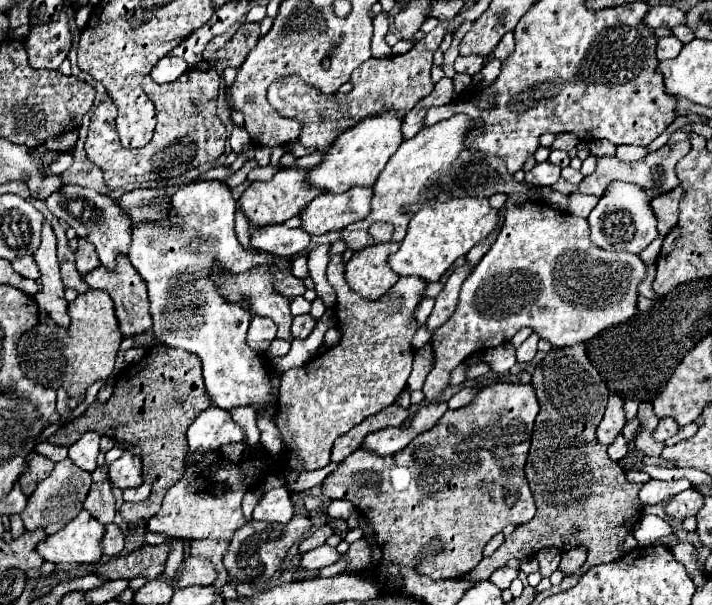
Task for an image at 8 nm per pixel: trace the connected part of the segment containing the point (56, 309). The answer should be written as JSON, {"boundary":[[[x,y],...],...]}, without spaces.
{"boundary":[[[46,220],[42,224],[42,240],[40,240],[38,252],[34,252],[34,260],[40,268],[40,284],[42,284],[42,288],[34,296],[36,304],[42,310],[46,310],[56,324],[68,326],[70,324],[70,318],[66,312],[68,302],[64,298],[64,286],[60,280],[60,270],[56,260],[56,238]]]}

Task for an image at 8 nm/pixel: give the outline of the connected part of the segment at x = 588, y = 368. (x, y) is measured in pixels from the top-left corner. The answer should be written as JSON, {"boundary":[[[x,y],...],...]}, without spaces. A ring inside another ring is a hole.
{"boundary":[[[584,344],[548,352],[532,374],[532,386],[540,402],[540,414],[536,416],[524,472],[536,500],[536,516],[516,526],[490,558],[482,558],[462,580],[488,580],[510,558],[532,558],[540,548],[550,546],[558,550],[584,546],[588,550],[584,570],[614,562],[624,554],[620,544],[642,516],[638,504],[642,484],[628,482],[620,462],[610,460],[606,446],[596,440],[596,416],[604,414],[610,392],[598,370],[590,364]]]}

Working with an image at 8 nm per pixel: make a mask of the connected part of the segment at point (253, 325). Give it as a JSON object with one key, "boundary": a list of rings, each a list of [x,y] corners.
{"boundary":[[[254,316],[250,320],[250,328],[248,328],[246,342],[250,344],[250,348],[254,348],[254,352],[264,354],[266,348],[270,346],[270,342],[274,338],[276,338],[276,328],[274,328],[274,322],[270,318]]]}

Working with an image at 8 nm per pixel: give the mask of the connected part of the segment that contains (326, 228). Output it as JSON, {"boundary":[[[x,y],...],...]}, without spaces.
{"boundary":[[[352,188],[342,194],[320,194],[298,216],[302,230],[310,236],[320,236],[340,230],[370,212],[372,188]]]}

